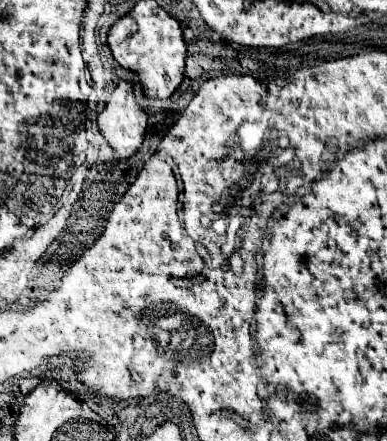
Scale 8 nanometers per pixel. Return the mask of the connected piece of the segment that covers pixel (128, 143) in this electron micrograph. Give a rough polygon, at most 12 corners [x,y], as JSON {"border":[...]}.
{"border":[[131,82],[115,86],[97,122],[117,160],[141,148],[147,112]]}

